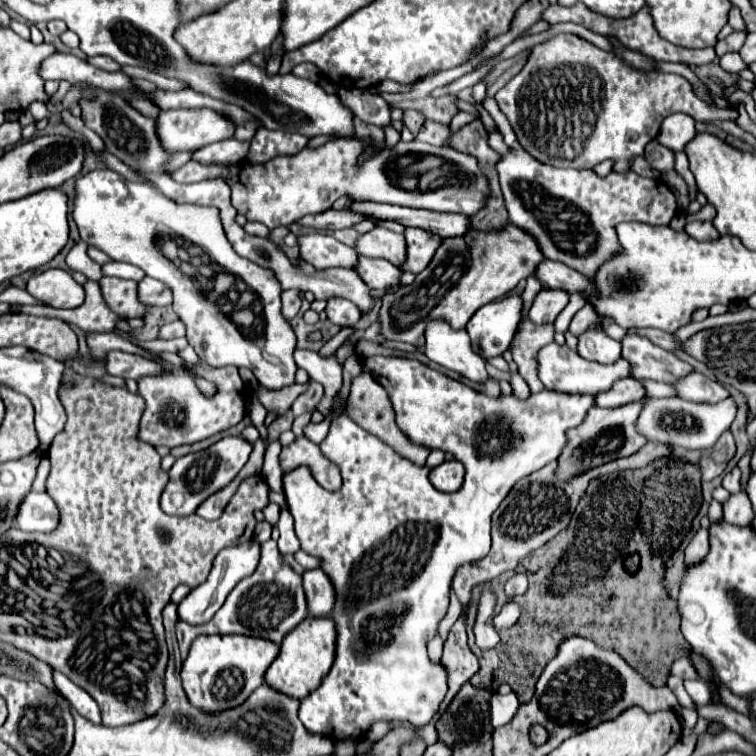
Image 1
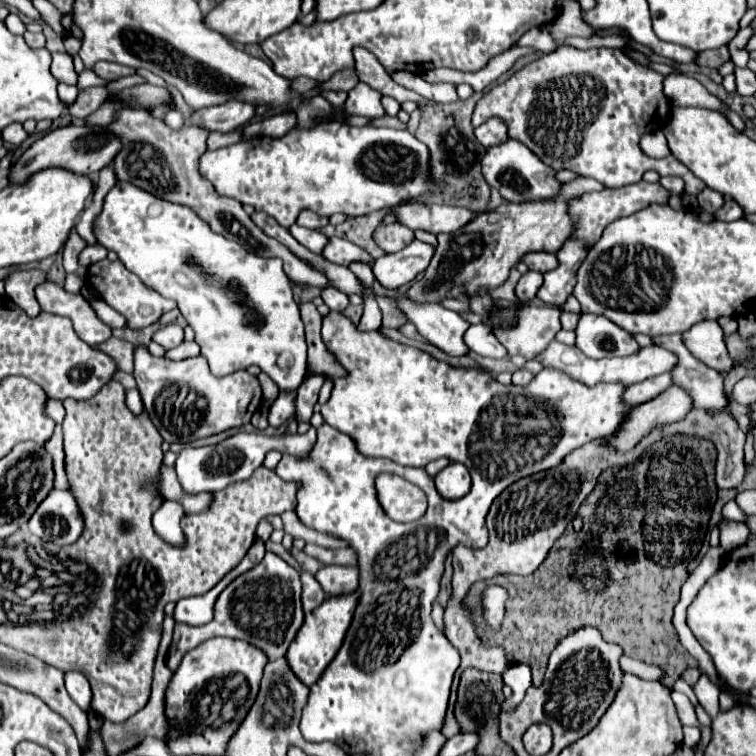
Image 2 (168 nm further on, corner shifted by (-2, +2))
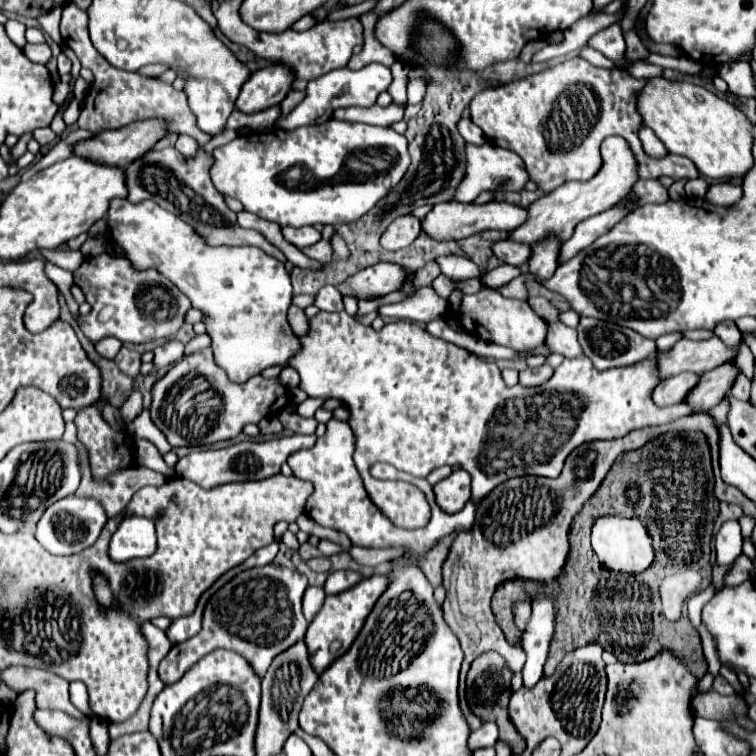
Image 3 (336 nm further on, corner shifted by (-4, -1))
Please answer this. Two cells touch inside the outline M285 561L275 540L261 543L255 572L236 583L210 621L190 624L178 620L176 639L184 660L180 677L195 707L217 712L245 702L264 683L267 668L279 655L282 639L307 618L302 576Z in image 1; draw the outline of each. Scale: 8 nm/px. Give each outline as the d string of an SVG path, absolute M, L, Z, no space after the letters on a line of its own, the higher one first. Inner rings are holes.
M269 539L260 544L260 558L255 572L248 575L245 579L241 579L236 583L233 590L227 594L225 602L221 604L217 613L202 624L190 624L186 621L178 620L176 624L176 639L178 641L179 654L182 660L188 657L189 650L193 644L193 640L203 634L205 635L227 635L227 634L241 634L252 637L261 637L262 639L269 639L274 643L282 643L285 635L289 634L299 623L303 622L308 616L306 607L306 598L302 586L302 576L291 568L291 563L287 561L286 557L279 553L279 548L273 539Z
M241 634L201 635L193 640L180 677L189 702L203 711L238 707L264 683L267 668L279 655L280 644Z

